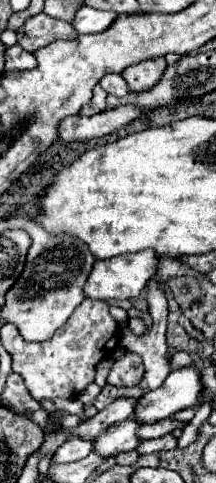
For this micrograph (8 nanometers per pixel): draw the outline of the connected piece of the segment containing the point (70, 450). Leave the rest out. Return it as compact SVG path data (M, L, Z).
M70 439L66 441L52 457L52 463L72 463L86 457L92 451L92 443L84 439Z

